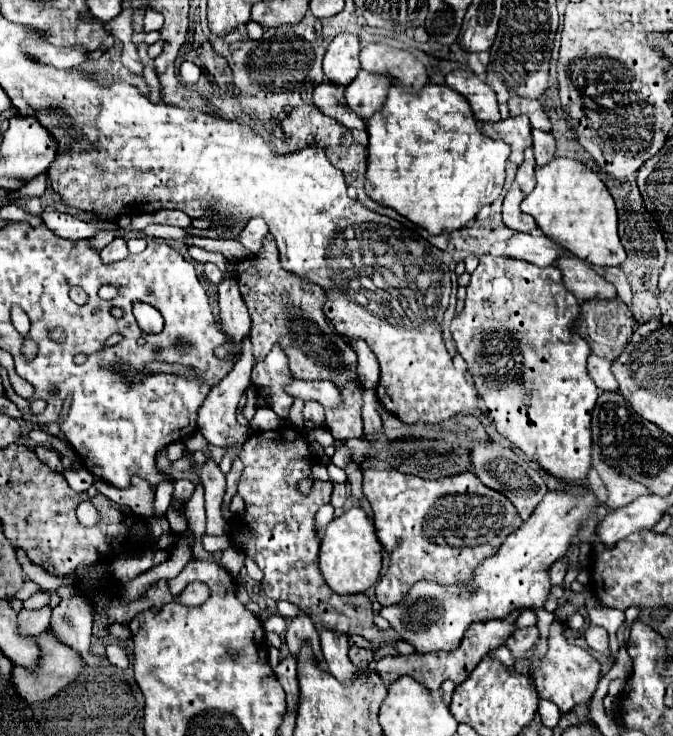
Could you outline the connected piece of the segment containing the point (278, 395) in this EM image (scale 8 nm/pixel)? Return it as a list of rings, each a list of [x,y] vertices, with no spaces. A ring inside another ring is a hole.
[[[274,344],[270,354],[262,362],[256,362],[252,370],[252,384],[258,388],[258,394],[264,398],[264,402],[280,418],[288,418],[288,410],[294,402],[294,396],[286,392],[286,386],[292,380],[294,376],[290,374],[288,358],[278,344]]]

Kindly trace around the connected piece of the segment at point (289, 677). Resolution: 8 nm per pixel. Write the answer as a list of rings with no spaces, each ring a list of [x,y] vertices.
[[[292,656],[282,660],[276,668],[276,676],[288,694],[288,710],[286,712],[296,712],[298,710],[298,698],[300,698],[298,680],[296,680],[296,660]]]

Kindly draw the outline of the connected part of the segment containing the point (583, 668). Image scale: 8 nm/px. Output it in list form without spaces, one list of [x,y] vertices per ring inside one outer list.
[[[550,628],[550,636],[548,636],[548,652],[544,658],[532,656],[530,662],[530,676],[536,682],[536,690],[540,694],[540,698],[554,702],[560,712],[570,712],[576,706],[588,706],[600,676],[602,676],[602,668],[600,662],[584,648],[568,644],[562,628]]]

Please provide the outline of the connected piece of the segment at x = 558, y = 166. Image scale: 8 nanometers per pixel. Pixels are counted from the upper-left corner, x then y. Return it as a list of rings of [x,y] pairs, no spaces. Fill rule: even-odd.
[[[554,158],[546,166],[536,168],[536,188],[522,200],[520,206],[534,216],[538,228],[562,244],[566,250],[598,266],[620,266],[626,252],[618,238],[618,210],[606,184],[578,160]]]

